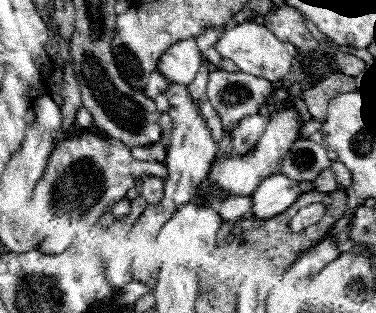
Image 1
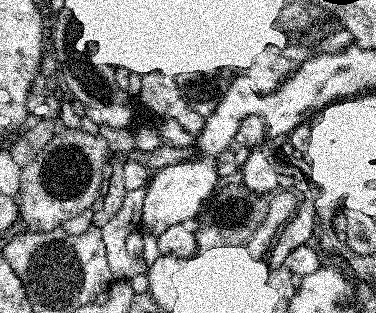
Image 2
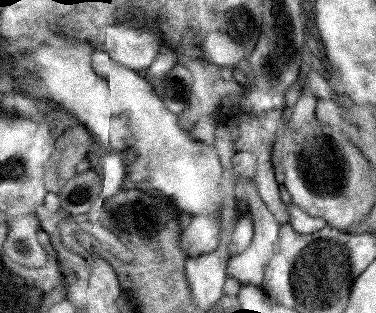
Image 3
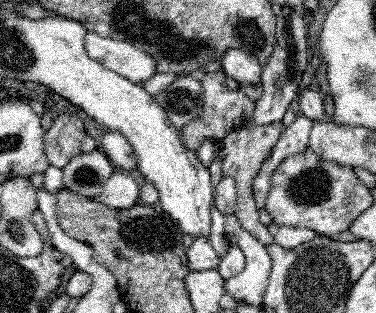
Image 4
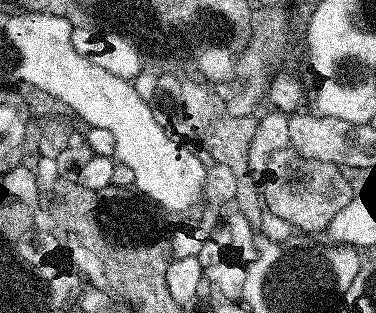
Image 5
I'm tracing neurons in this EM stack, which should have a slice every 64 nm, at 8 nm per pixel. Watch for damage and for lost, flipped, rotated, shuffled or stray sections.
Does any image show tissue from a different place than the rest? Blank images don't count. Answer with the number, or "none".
none

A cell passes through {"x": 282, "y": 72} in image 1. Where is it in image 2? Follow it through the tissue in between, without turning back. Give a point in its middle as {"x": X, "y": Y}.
{"x": 256, "y": 69}

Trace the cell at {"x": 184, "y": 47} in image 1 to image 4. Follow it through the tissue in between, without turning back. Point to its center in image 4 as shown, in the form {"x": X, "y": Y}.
{"x": 246, "y": 68}

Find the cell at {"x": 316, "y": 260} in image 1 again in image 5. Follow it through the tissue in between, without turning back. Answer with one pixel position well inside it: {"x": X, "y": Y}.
{"x": 97, "y": 305}

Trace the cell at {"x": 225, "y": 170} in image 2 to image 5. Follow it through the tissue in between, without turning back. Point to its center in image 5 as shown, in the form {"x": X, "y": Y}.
{"x": 122, "y": 176}

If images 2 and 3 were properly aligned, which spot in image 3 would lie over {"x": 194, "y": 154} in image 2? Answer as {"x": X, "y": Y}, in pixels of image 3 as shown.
{"x": 182, "y": 149}

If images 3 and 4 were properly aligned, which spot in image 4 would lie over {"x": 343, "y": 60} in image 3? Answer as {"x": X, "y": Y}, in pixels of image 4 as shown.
{"x": 343, "y": 85}

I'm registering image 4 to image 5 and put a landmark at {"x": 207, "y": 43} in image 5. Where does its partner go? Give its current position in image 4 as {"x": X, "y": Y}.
{"x": 237, "y": 49}

